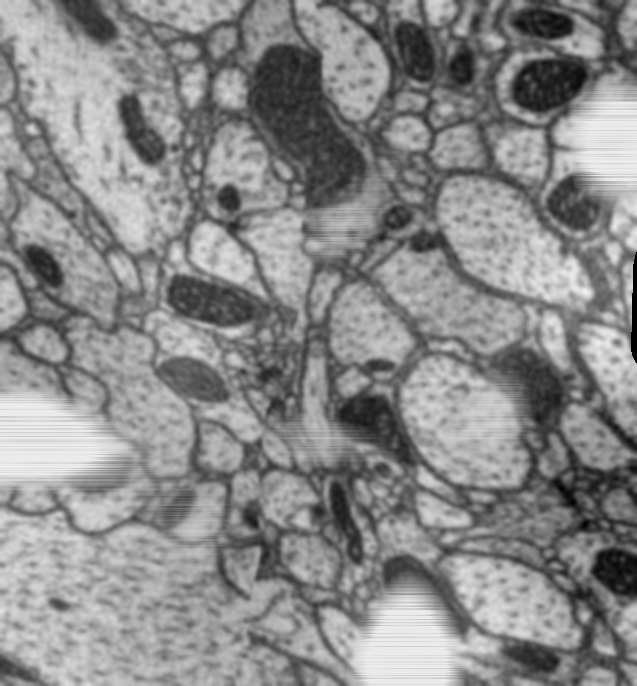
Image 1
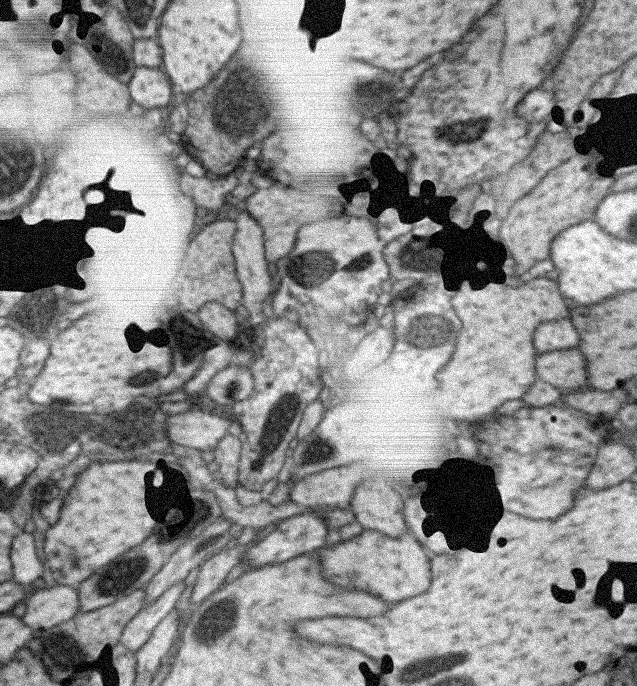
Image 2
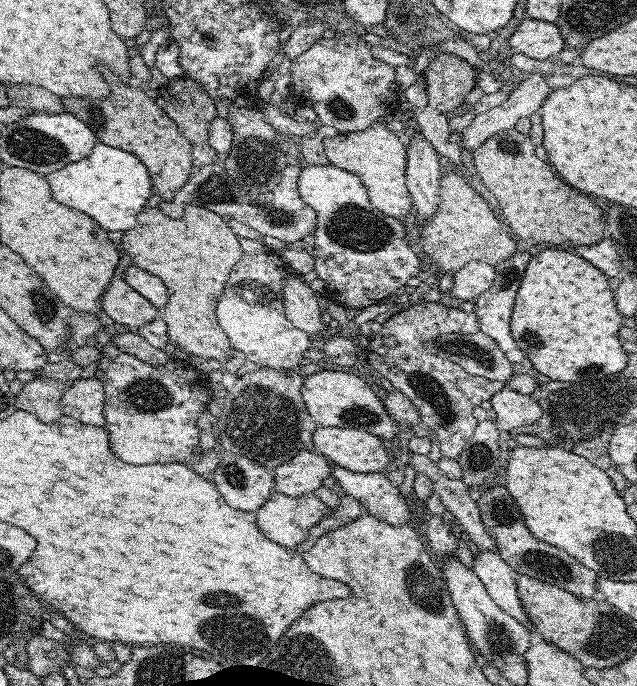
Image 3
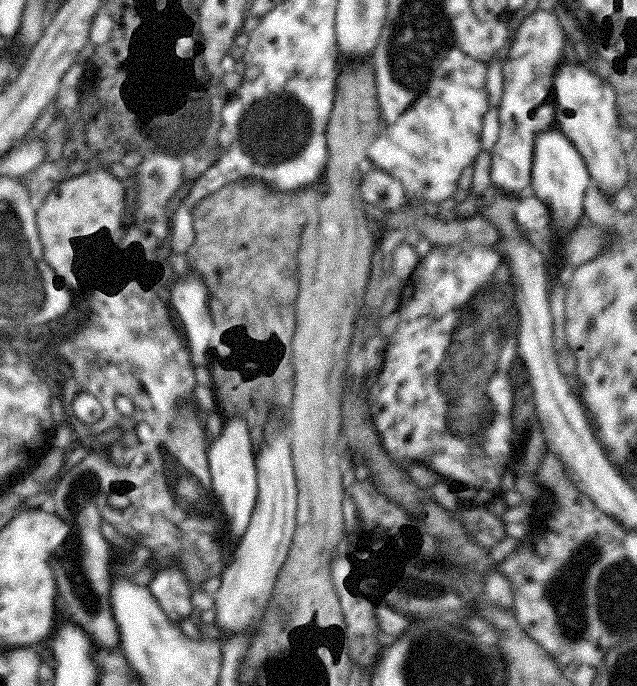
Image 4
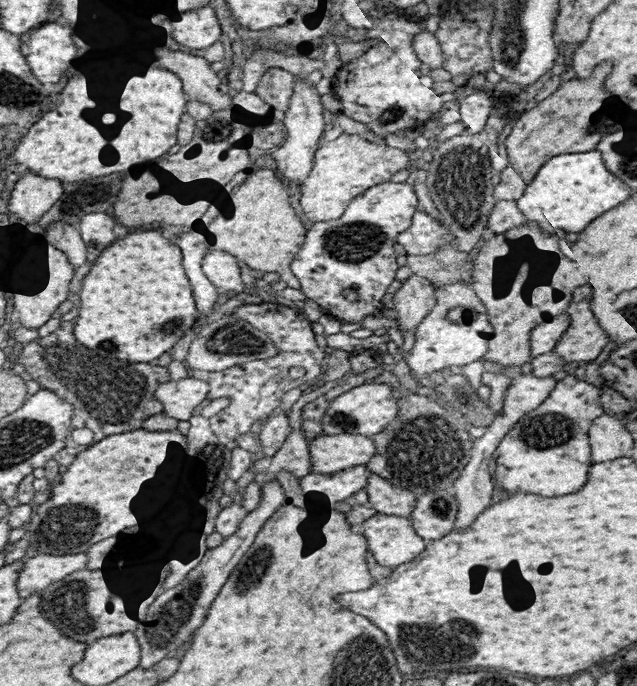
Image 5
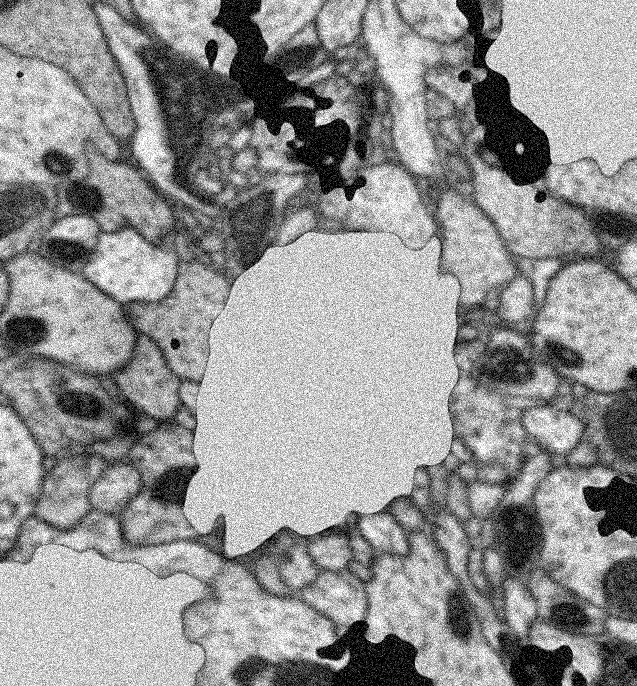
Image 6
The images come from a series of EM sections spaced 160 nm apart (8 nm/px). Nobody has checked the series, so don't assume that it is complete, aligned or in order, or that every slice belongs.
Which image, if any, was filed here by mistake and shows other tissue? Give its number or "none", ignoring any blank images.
4

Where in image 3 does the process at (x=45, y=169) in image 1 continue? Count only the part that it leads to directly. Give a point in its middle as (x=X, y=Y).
(x=184, y=100)

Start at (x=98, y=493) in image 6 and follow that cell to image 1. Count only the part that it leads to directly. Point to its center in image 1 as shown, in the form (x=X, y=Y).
(x=32, y=498)

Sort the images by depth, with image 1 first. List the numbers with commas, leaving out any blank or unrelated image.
1, 2, 3, 5, 6

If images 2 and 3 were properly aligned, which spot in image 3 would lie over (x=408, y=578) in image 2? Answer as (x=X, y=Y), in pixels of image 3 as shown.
(x=287, y=528)

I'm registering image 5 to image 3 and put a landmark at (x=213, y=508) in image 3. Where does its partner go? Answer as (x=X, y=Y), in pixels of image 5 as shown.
(x=464, y=535)

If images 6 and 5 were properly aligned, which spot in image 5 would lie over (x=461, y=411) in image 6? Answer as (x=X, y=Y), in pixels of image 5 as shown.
(x=259, y=382)

